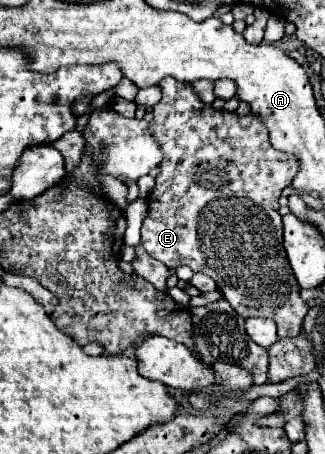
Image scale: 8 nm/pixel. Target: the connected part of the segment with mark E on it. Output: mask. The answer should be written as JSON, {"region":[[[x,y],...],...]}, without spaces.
{"region":[[[162,79],[160,87],[162,87],[162,99],[152,109],[154,119],[150,123],[150,129],[164,151],[164,159],[160,163],[160,175],[156,177],[156,185],[148,197],[148,215],[144,217],[144,223],[142,223],[142,247],[154,259],[162,261],[168,269],[188,265],[192,271],[202,271],[204,275],[212,277],[218,291],[224,295],[224,299],[228,299],[228,303],[232,305],[232,309],[238,315],[242,315],[244,319],[246,317],[270,317],[270,319],[274,319],[278,325],[278,339],[300,335],[302,319],[308,313],[308,303],[300,297],[300,285],[296,283],[296,277],[292,275],[286,251],[282,247],[282,217],[278,213],[280,193],[284,187],[288,187],[292,183],[292,179],[296,177],[296,171],[298,171],[296,157],[288,155],[288,153],[280,153],[270,145],[268,129],[266,129],[262,119],[256,119],[256,115],[238,117],[236,113],[228,113],[224,109],[214,109],[212,105],[202,103],[202,99],[196,95],[196,91],[192,91],[192,83],[180,83],[178,79]]]}

